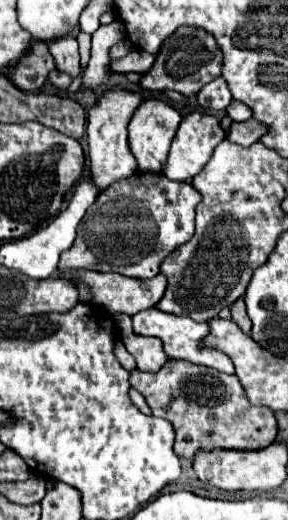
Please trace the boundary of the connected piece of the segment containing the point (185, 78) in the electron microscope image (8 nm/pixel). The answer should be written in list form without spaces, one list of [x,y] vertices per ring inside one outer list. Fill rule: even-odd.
[[[180,26],[172,36],[166,38],[166,50],[160,50],[156,54],[156,66],[154,66],[154,82],[140,82],[140,88],[144,90],[176,90],[184,96],[198,94],[200,88],[214,78],[220,76],[222,70],[222,54],[206,30],[200,30],[196,26]]]

